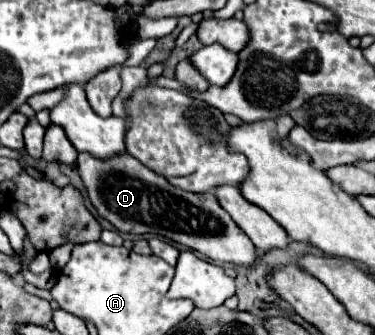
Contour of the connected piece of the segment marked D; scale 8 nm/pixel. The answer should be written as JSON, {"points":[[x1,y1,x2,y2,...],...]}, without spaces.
{"points":[[79,154,77,170,93,208,101,218,111,222,117,232,163,236,217,262,241,266,255,262,257,254,251,240,247,240,243,230,219,208,211,192,193,194,179,190,131,154,119,154,119,158,111,158,111,162,99,162,99,158,91,158,91,154]]}

